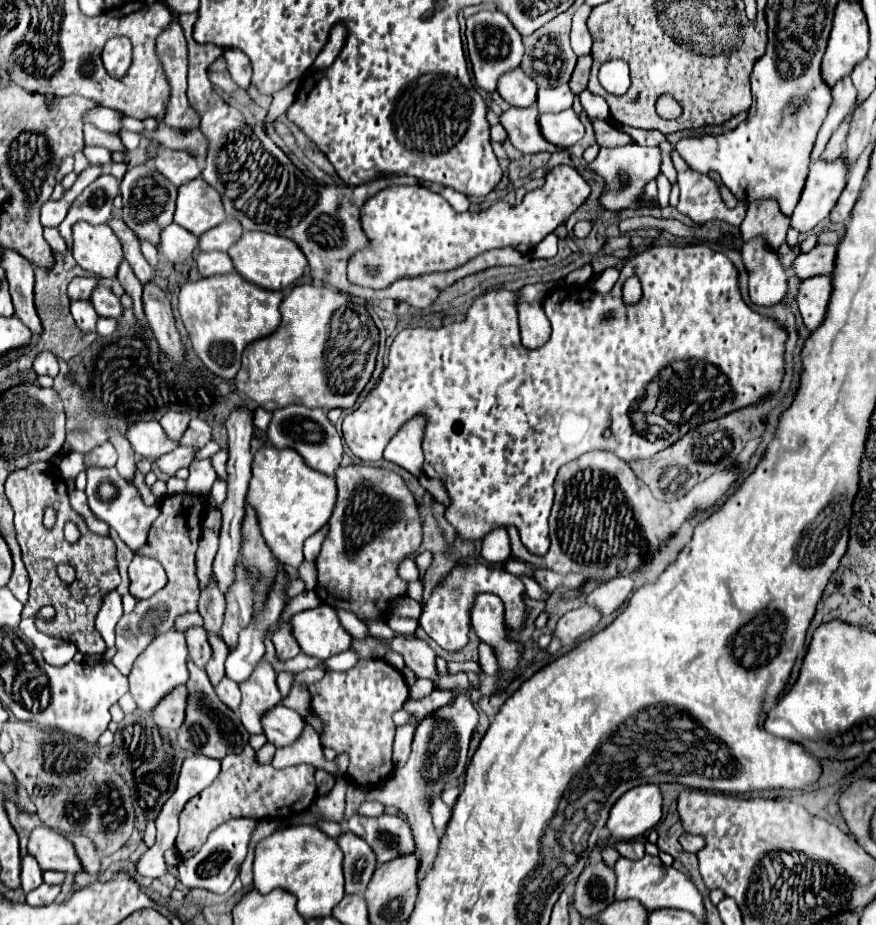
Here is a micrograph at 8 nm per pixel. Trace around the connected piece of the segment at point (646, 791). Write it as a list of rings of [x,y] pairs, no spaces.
[[[640,785],[626,791],[612,807],[606,829],[618,841],[634,839],[654,825],[662,817],[662,795],[658,785]]]

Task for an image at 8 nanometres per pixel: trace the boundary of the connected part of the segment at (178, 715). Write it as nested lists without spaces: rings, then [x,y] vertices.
[[[180,685],[172,689],[154,709],[152,709],[152,719],[158,727],[168,727],[168,729],[180,729],[184,721],[184,709],[186,709],[186,685]]]

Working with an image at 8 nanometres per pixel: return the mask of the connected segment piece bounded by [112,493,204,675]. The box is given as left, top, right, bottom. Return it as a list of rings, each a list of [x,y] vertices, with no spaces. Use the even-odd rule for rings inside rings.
[[[168,495],[162,501],[162,515],[152,523],[146,549],[140,549],[140,555],[154,557],[162,563],[168,575],[168,583],[164,589],[154,593],[150,599],[138,601],[134,611],[130,615],[124,615],[116,625],[116,647],[118,653],[112,659],[112,663],[118,667],[122,675],[128,675],[136,657],[148,647],[156,635],[162,635],[174,625],[174,619],[182,613],[196,611],[196,601],[200,595],[200,581],[196,577],[196,561],[194,553],[198,549],[200,539],[200,521],[204,513],[204,499],[194,495]]]

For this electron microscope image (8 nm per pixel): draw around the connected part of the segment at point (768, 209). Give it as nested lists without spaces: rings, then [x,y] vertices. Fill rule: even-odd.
[[[762,199],[748,205],[746,219],[740,225],[742,239],[762,235],[772,249],[778,249],[786,239],[790,217],[784,215],[774,199]]]

